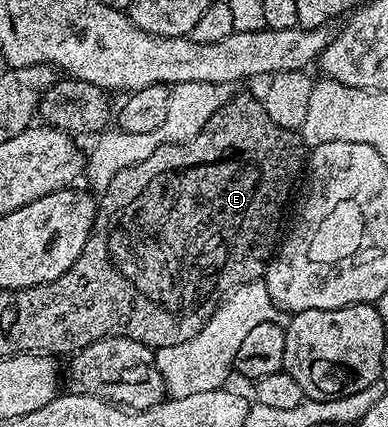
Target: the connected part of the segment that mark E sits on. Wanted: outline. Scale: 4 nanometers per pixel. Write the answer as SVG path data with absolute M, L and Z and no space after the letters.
M233 94L228 103L221 106L214 113L205 127L197 133L196 136L190 137L181 143L164 143L160 148L154 149L154 153L146 158L146 161L139 161L136 165L130 165L129 168L122 169L120 173L109 183L109 188L102 192L96 205L96 219L92 222L92 235L86 241L86 245L82 249L82 253L78 257L78 261L74 261L74 265L70 265L70 269L66 269L66 273L62 273L62 277L54 277L56 283L56 331L54 335L46 335L48 339L52 339L50 345L56 347L56 357L68 357L73 353L82 350L86 345L90 345L94 341L102 341L106 337L126 337L130 341L138 341L144 347L158 348L169 347L170 345L182 345L182 341L190 341L190 337L194 337L194 333L198 333L202 329L202 325L206 325L206 321L215 313L220 305L220 300L224 298L228 292L233 291L236 287L240 287L243 283L255 283L263 276L268 269L268 261L274 254L274 248L278 243L278 235L276 239L276 230L280 227L280 214L284 211L284 206L288 203L288 194L292 191L292 186L296 183L296 178L301 178L302 172L306 167L306 148L303 139L297 132L290 129L282 129L282 125L274 125L274 121L270 121L270 117L266 113L263 102L259 98L256 99L252 95Z

